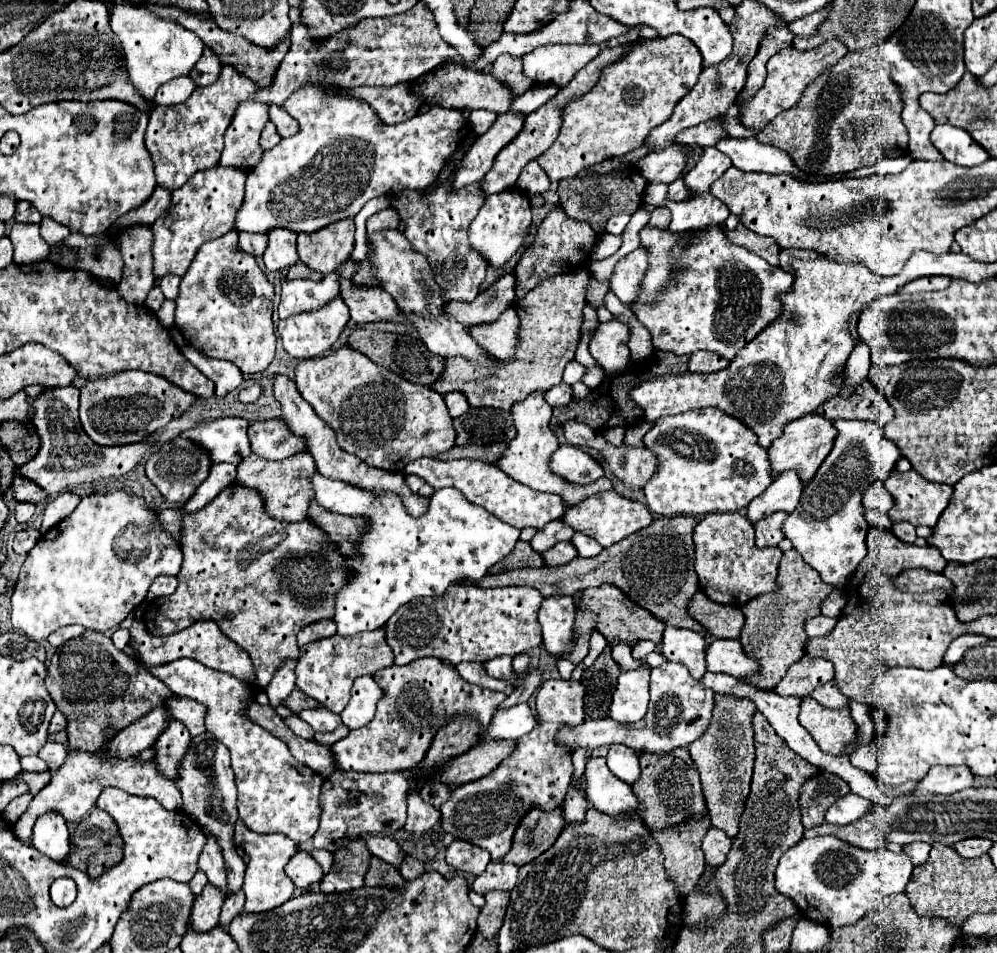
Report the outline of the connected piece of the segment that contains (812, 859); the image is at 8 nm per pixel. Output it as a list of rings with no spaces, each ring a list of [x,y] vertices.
[[[816,836],[810,840],[802,838],[780,858],[776,866],[776,890],[788,896],[798,906],[804,918],[816,924],[822,924],[826,928],[838,928],[838,926],[848,926],[852,922],[858,922],[864,914],[876,910],[884,896],[890,896],[894,892],[904,892],[910,880],[912,868],[914,866],[904,852],[894,854],[884,846],[880,846],[878,850],[862,850],[836,836]]]

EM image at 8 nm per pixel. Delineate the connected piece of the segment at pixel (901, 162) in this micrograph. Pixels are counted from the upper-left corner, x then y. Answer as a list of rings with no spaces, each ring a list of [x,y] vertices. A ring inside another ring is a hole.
[[[908,154],[898,156],[898,158],[882,158],[882,160],[878,160],[876,164],[868,166],[868,168],[856,170],[856,174],[858,174],[858,178],[860,176],[872,176],[872,174],[894,174],[894,172],[904,170],[910,162],[912,162],[912,158],[908,158]]]

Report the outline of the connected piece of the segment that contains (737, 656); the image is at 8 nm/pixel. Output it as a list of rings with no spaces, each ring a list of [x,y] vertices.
[[[738,640],[710,642],[706,648],[706,668],[734,678],[758,674],[758,662],[754,662],[754,658],[746,658]]]

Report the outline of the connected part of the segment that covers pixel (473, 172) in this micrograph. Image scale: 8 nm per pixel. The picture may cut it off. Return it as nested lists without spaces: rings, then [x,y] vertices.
[[[512,112],[498,114],[496,122],[488,128],[488,132],[482,134],[466,152],[466,158],[460,162],[456,170],[454,186],[462,188],[466,184],[482,180],[484,174],[492,168],[496,154],[520,134],[524,120],[526,120],[524,114],[512,114]]]

